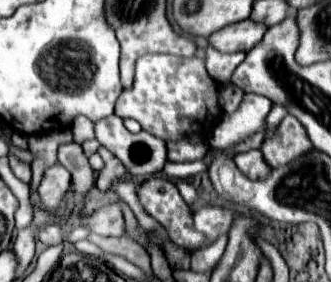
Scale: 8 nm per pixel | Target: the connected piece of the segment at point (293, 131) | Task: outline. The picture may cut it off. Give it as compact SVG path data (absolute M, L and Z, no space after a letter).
M286 115L282 119L276 139L268 139L266 143L262 143L260 149L264 153L266 163L272 165L274 169L288 165L290 161L304 153L314 151L314 147L310 145L310 137L306 135L306 129L292 115Z

